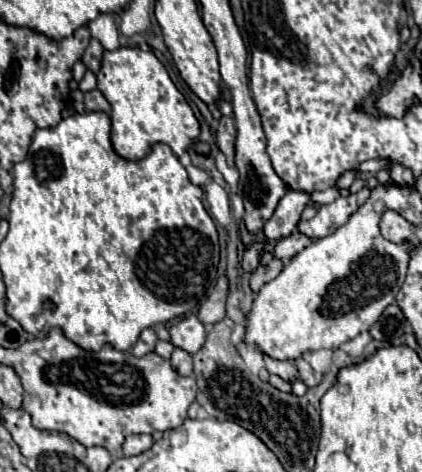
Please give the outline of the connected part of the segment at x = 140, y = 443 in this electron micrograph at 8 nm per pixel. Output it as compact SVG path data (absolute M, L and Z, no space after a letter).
M131 434L123 442L123 454L125 456L137 456L137 454L149 450L151 444L153 444L151 434Z

